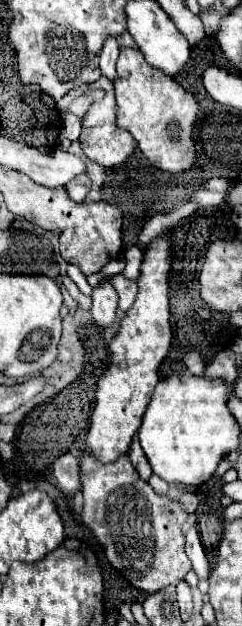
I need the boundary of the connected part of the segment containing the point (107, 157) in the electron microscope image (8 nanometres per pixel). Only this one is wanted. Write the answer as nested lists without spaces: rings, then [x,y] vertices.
[[[102,75],[96,82],[81,85],[81,87],[77,87],[77,89],[70,91],[68,94],[71,96],[75,96],[75,94],[86,94],[87,88],[103,89],[107,91],[107,95],[101,101],[93,103],[87,109],[87,113],[83,115],[83,127],[81,127],[81,139],[79,139],[81,141],[81,149],[83,149],[83,153],[85,153],[87,159],[99,163],[101,167],[105,167],[105,169],[117,167],[117,165],[125,163],[131,157],[131,153],[135,151],[135,141],[133,141],[131,133],[125,133],[123,129],[117,129],[117,123],[115,123],[117,121],[117,104],[112,82],[106,76]]]

